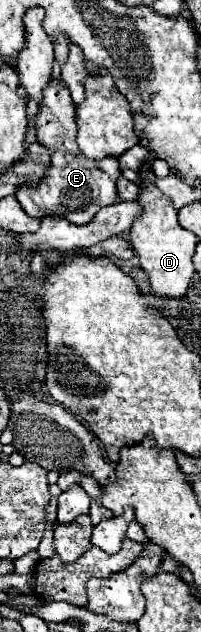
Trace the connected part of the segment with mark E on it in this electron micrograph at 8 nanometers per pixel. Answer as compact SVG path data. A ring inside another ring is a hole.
M60 79L50 81L44 87L40 109L36 115L36 139L40 145L48 147L52 153L52 165L48 169L48 177L40 181L40 185L20 185L16 191L16 199L20 201L22 209L32 217L62 217L70 223L84 225L92 221L98 209L104 205L112 205L118 201L116 195L116 179L120 177L120 167L116 161L116 171L108 169L102 171L102 161L92 161L80 153L76 145L76 117L74 117L74 103L68 93L68 87L62 85Z

